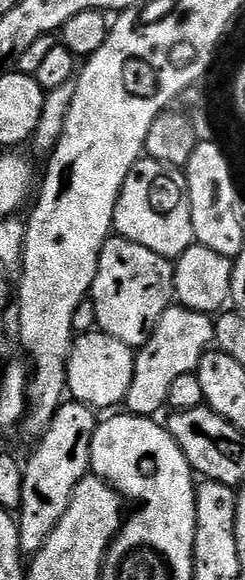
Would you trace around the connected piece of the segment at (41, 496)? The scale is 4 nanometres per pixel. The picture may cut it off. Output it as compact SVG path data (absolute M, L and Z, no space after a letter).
M63 402L42 434L38 449L31 454L30 461L25 461L22 473L22 506L16 512L23 553L40 551L46 539L64 518L76 486L90 472L92 438L99 423L99 413L87 404Z

